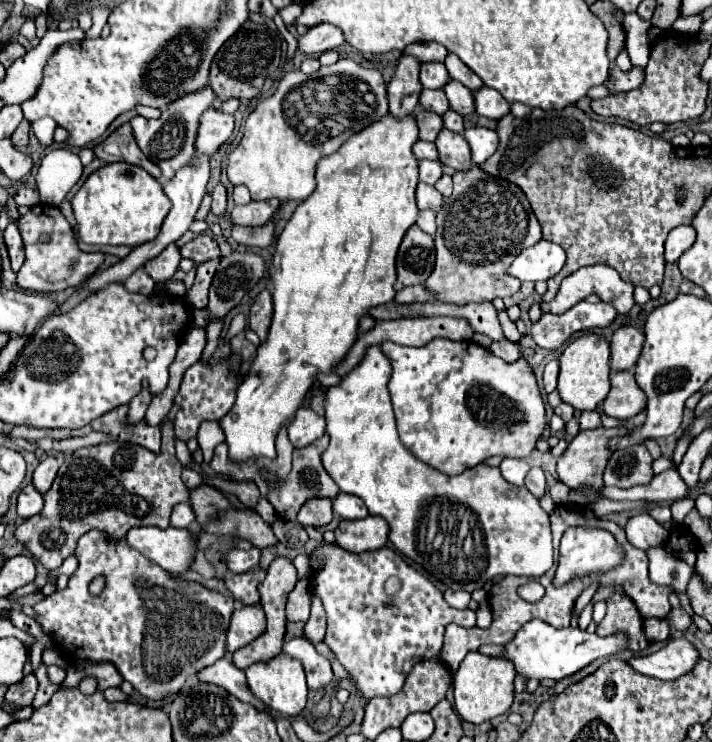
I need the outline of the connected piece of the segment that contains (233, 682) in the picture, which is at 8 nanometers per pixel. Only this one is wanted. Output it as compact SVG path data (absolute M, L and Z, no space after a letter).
M229 658L217 660L213 666L203 668L199 672L199 680L201 682L209 682L209 684L217 684L221 688L225 688L229 694L237 696L241 702L251 702L253 706L259 708L259 712L265 712L265 704L259 702L255 696L251 696L251 690L247 688L247 680L245 680L245 672L235 668L235 664L231 664Z

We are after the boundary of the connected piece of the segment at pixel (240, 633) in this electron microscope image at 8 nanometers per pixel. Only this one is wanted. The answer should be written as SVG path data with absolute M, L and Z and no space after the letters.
M259 604L235 610L227 630L227 652L233 654L237 648L247 646L247 642L255 640L263 632L265 632L265 614Z

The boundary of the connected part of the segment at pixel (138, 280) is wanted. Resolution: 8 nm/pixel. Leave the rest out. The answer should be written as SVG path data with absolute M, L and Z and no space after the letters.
M137 270L129 276L129 280L125 282L125 288L129 292L137 292L137 294L143 294L143 296L151 296L153 290L155 290L155 282L153 278L145 272L145 270Z

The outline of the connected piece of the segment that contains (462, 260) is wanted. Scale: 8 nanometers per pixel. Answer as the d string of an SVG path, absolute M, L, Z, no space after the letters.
M473 166L471 170L467 170L467 172L457 172L457 174L453 174L453 184L455 184L455 188L453 188L453 194L451 194L451 198L447 198L445 200L445 204L443 204L443 208L439 210L439 214L437 214L437 236L435 236L435 248L437 248L437 264L435 264L435 268L433 268L433 274L427 278L427 282L425 282L425 286L427 286L427 290L431 292L431 294L435 294L435 300L443 300L443 302L453 302L453 304L469 304L469 302L491 302L493 298L507 298L507 296L513 296L517 290L519 290L519 280L517 278L511 278L511 276L507 276L505 274L505 268L509 268L509 264L515 260L515 256L523 250L523 248L529 248L531 244L535 244L535 242L539 242L541 240L541 226L539 226L539 222L537 222L537 218L535 218L535 214L533 214L533 210L531 210L531 206L529 206L529 202L527 202L527 198L525 198L525 194L521 192L521 188L519 186L515 186L515 184L511 184L511 182L507 182L507 180L501 180L501 178L491 178L489 174L485 174L479 166Z

